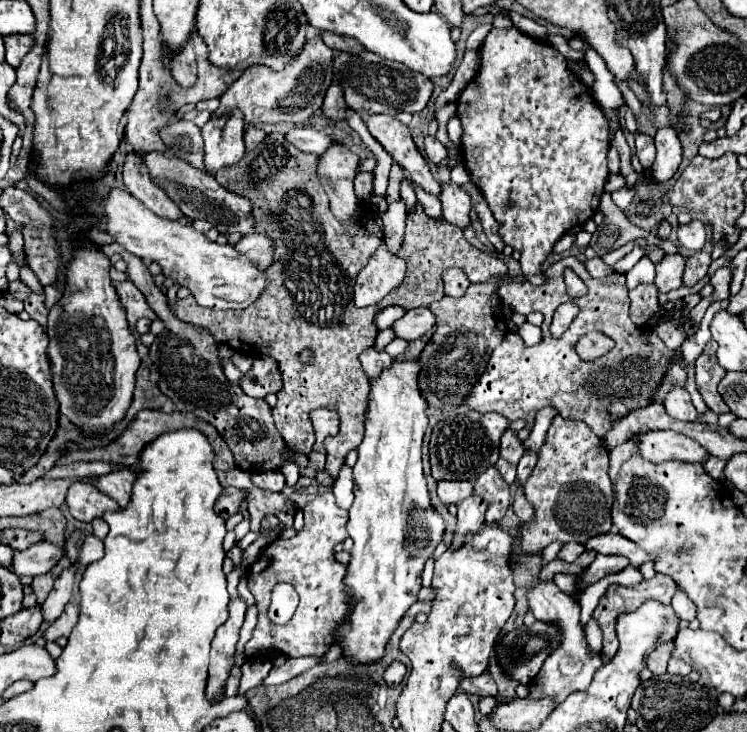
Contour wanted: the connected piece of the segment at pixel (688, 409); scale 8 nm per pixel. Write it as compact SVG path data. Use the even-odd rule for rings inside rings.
M673 386L667 392L667 396L663 400L663 406L665 406L667 414L677 418L677 420L697 420L697 410L691 404L691 396L681 386Z

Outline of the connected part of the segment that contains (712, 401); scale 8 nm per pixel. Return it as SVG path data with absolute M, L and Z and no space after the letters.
M709 340L705 344L705 350L703 354L695 360L695 368L697 368L697 374L695 374L695 380L697 380L697 390L699 394L703 396L705 404L715 412L715 414L723 414L723 412L729 412L729 406L723 402L723 398L719 396L717 392L717 384L721 382L721 378L725 376L725 370L719 366L717 358L715 358L715 352L717 352L717 342L715 340Z

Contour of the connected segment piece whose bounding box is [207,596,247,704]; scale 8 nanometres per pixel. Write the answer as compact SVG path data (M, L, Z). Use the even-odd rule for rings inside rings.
M241 596L229 602L229 620L217 628L215 638L211 642L211 662L209 662L209 680L207 680L207 698L213 704L215 694L223 692L223 686L229 678L229 670L233 666L235 644L239 640L239 630L245 618L247 604Z

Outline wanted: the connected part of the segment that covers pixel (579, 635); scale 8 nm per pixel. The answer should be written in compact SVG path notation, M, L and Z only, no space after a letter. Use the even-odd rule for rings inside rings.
M537 582L529 592L529 606L537 620L555 624L561 630L561 644L557 646L557 650L553 650L549 654L539 676L535 676L535 680L529 684L529 690L531 690L529 698L533 698L533 700L551 698L555 704L561 704L571 692L585 690L589 686L595 670L599 670L603 666L603 660L599 654L593 654L589 650L585 632L583 632L583 626L579 620L579 604L571 596L557 590L557 586L553 582Z

